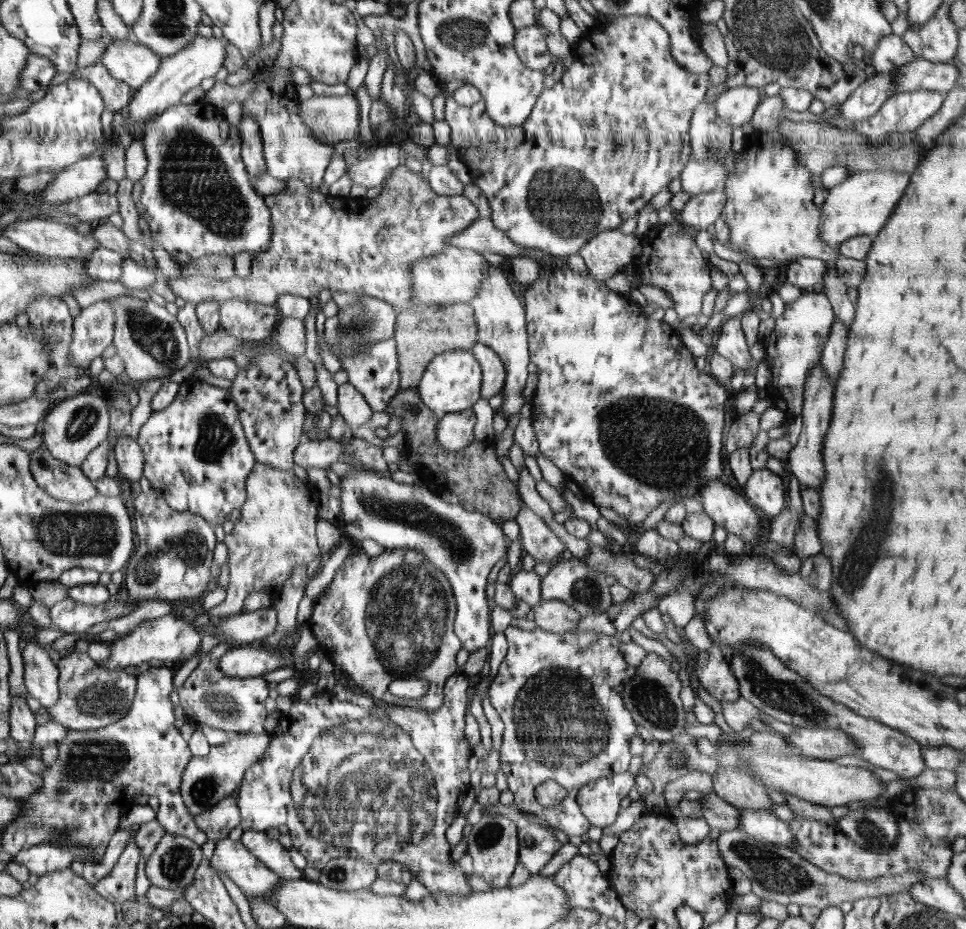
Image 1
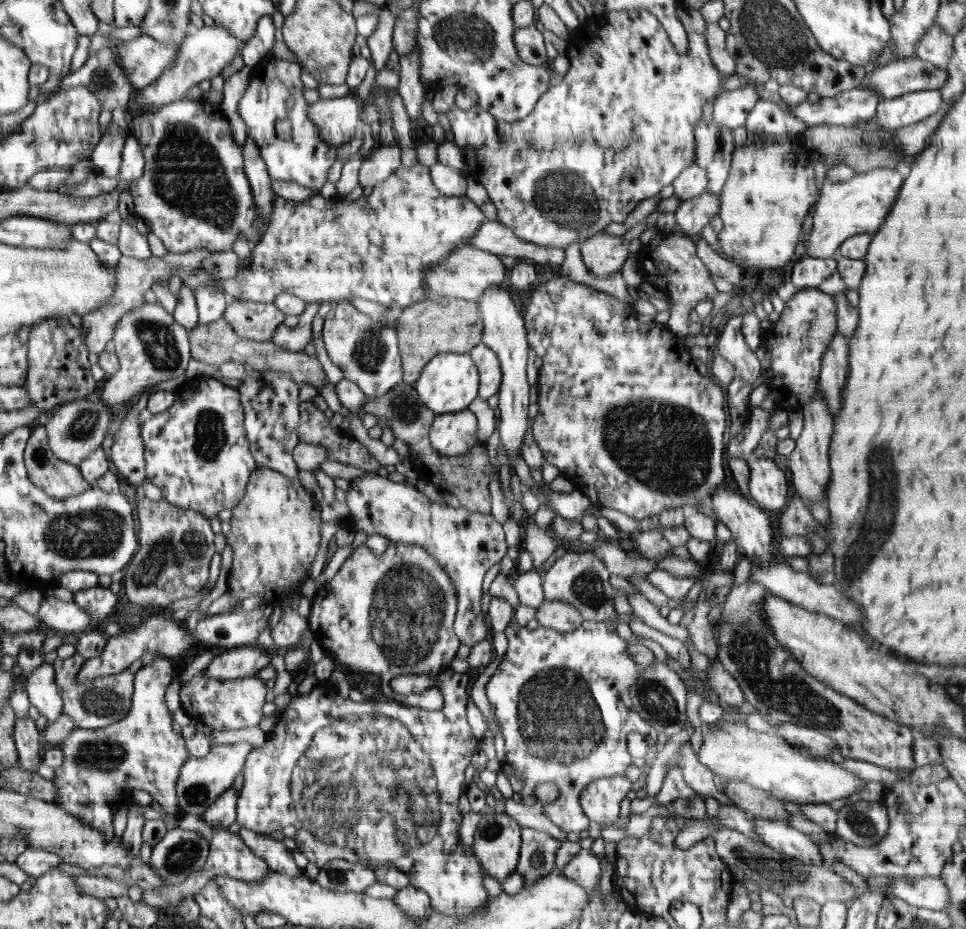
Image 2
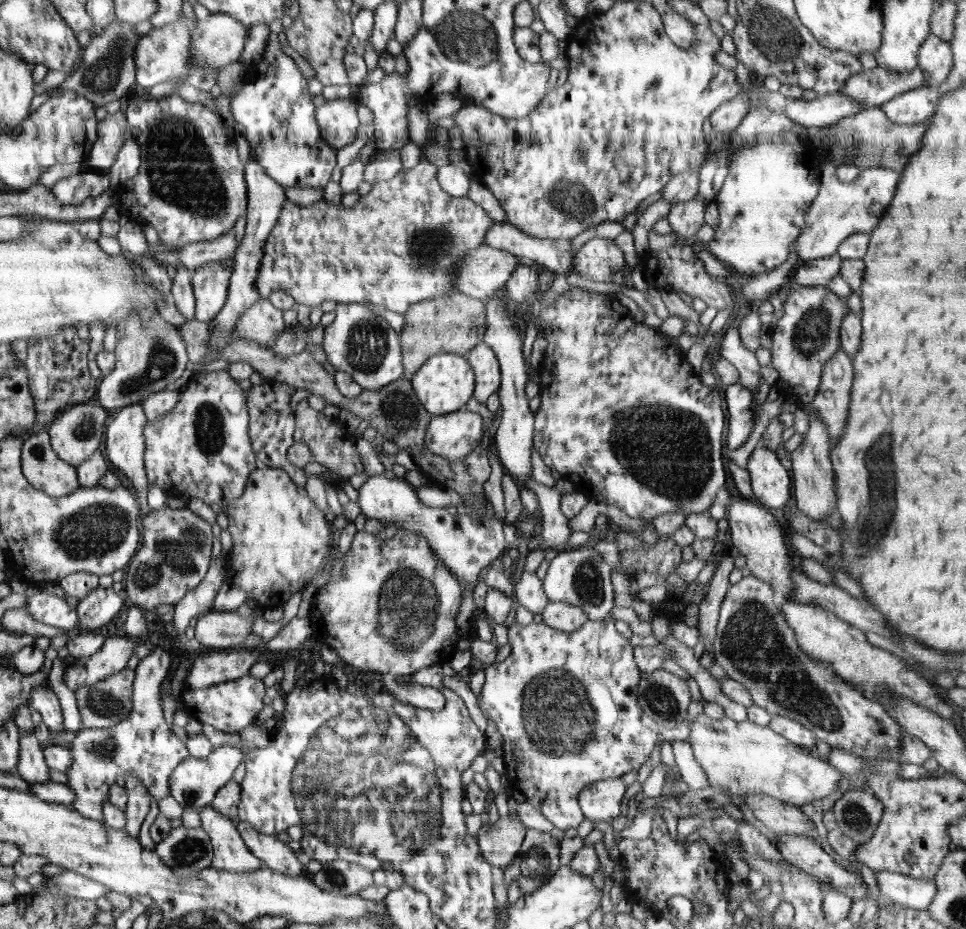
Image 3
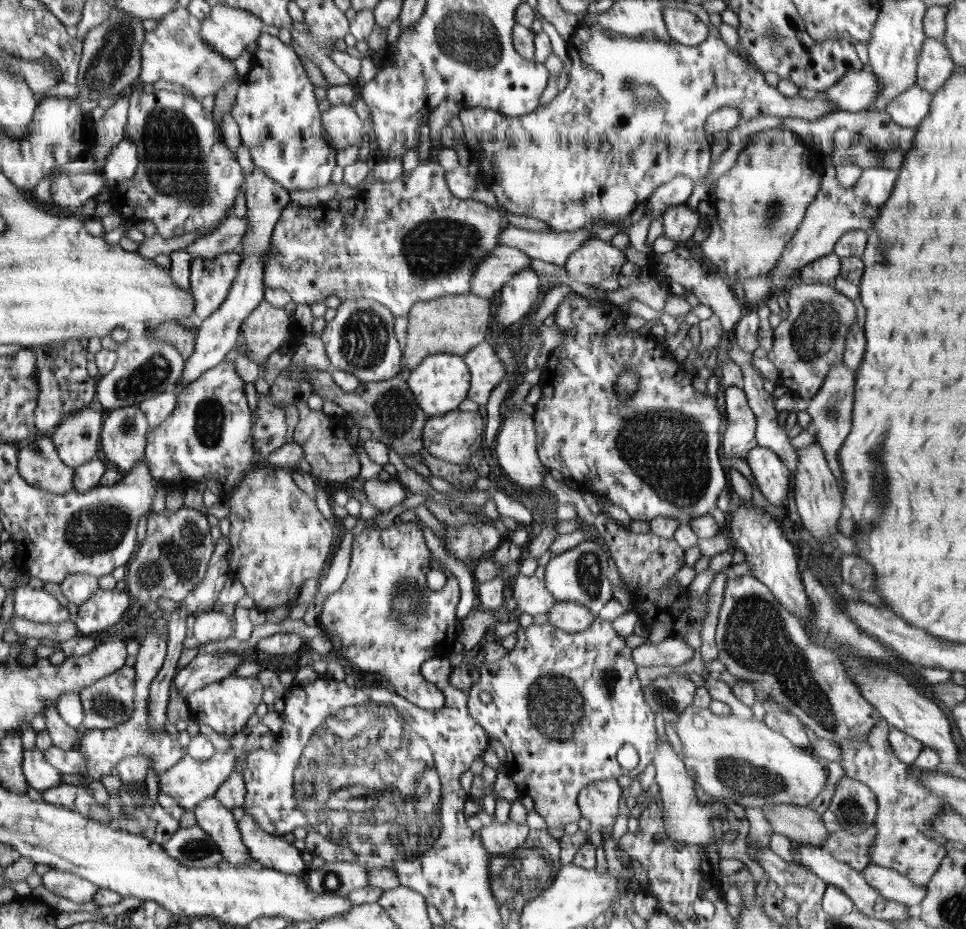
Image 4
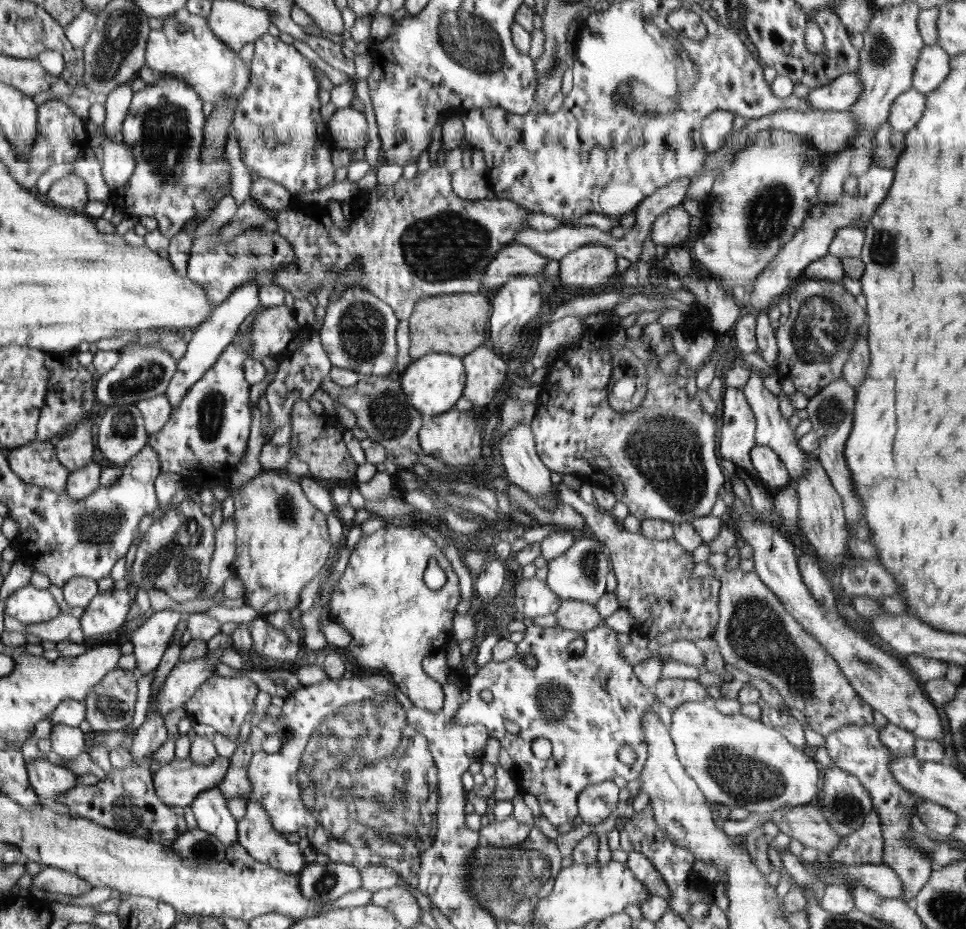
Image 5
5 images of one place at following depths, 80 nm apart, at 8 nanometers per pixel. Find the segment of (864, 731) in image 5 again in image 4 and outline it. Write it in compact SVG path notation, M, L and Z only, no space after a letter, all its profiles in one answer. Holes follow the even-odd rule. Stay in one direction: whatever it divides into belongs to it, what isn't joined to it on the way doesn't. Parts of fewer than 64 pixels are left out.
M882 719L865 739L840 739L841 765L846 777L862 782L876 796L878 814L875 820L876 837L870 847L870 864L895 869L907 876L916 886L926 886L931 876L940 867L947 851L945 846L928 838L926 830L934 830L932 820L940 816L950 804L907 774L907 765L896 758L888 742L891 728Z

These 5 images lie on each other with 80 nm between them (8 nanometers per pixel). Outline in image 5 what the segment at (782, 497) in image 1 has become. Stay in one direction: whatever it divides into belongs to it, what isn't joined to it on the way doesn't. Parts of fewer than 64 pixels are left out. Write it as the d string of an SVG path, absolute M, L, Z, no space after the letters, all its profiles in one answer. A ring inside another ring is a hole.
M757 445L749 453L758 478L772 496L778 489L790 484L788 469L771 448Z

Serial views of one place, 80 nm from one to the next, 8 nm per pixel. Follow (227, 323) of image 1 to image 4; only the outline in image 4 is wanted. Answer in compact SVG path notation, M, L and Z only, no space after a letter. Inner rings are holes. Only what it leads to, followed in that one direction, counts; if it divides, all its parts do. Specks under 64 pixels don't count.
M262 301L240 327L239 335L243 336L249 352L246 357L258 365L265 364L269 356L289 339L292 321L285 308Z

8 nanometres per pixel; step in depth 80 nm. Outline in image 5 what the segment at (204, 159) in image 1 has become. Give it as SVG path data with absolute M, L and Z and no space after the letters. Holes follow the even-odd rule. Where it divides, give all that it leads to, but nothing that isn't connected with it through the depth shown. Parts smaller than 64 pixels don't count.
M160 73L156 82L148 83L143 90L133 92L130 108L122 121L120 139L132 149L136 161L132 176L122 189L127 212L130 216L156 218L159 226L157 229L168 238L178 234L192 219L208 218L219 200L231 194L234 176L231 164L226 159L213 160L210 164L203 164L200 160L204 142L203 128L207 119L202 107L202 98L191 85Z

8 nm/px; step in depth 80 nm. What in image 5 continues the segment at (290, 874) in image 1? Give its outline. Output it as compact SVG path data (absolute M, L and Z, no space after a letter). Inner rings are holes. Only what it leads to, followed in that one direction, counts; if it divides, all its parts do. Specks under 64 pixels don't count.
M249 800L247 802L246 816L237 824L238 843L248 851L251 857L256 861L270 866L270 868L279 869L281 872L299 874L303 871L304 860L300 848L294 848L294 844L290 844L280 832L276 832L275 826L271 824L271 818L268 816L264 806L260 806L260 802Z

